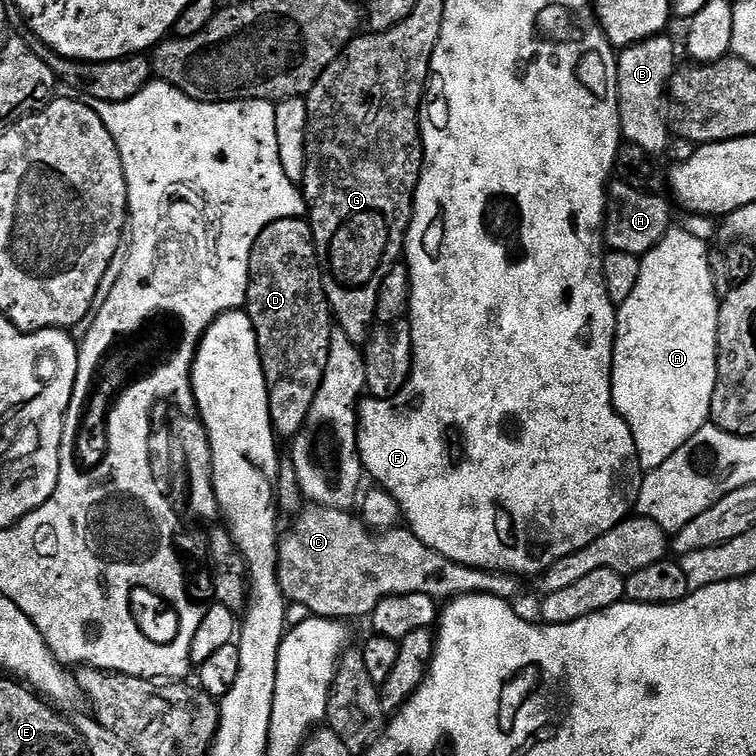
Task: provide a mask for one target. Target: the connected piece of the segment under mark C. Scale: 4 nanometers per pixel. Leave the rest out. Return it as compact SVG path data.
M305 507L291 528L289 536L281 535L278 540L276 574L285 597L291 603L308 606L313 616L341 622L348 622L351 616L368 618L382 598L398 594L426 594L437 602L447 602L457 596L470 594L486 594L511 601L516 592L517 577L507 572L487 572L484 568L471 568L454 562L430 550L430 546L422 543L404 526L389 528L377 534L351 511L342 508Z

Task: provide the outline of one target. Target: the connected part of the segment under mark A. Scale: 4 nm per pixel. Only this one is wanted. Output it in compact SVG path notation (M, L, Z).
M683 226L669 228L658 244L640 257L638 283L630 298L618 305L612 355L612 404L626 426L630 426L630 434L634 434L634 446L644 470L662 466L678 446L686 446L709 423L712 414L714 386L718 382L716 339L720 300L710 276L709 251L706 241L694 238Z

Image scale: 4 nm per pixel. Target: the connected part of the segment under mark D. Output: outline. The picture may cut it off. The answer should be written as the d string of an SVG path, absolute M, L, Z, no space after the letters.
M286 218L270 222L270 226L258 234L258 242L254 242L254 250L250 254L246 311L258 338L272 428L277 437L295 438L305 431L304 423L307 425L312 415L312 403L326 374L326 358L330 358L330 338L334 331L332 308L328 305L324 289L324 274L320 271L312 226L307 219Z

